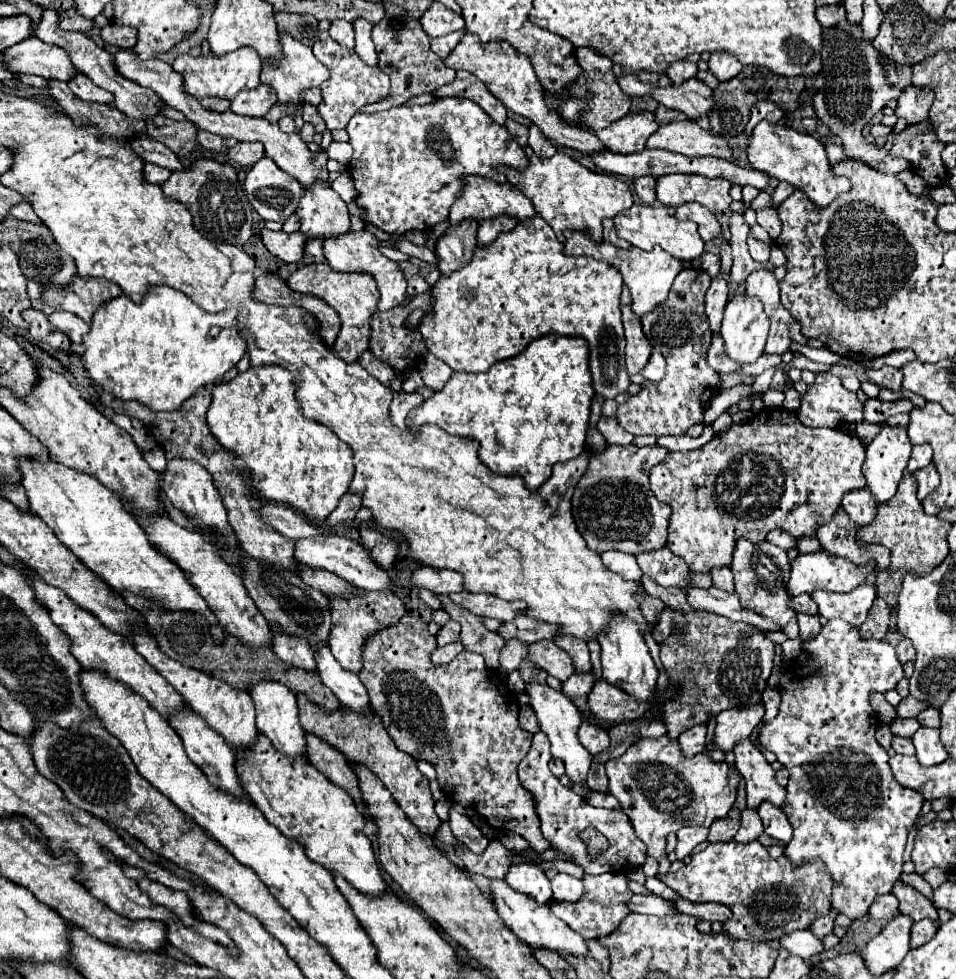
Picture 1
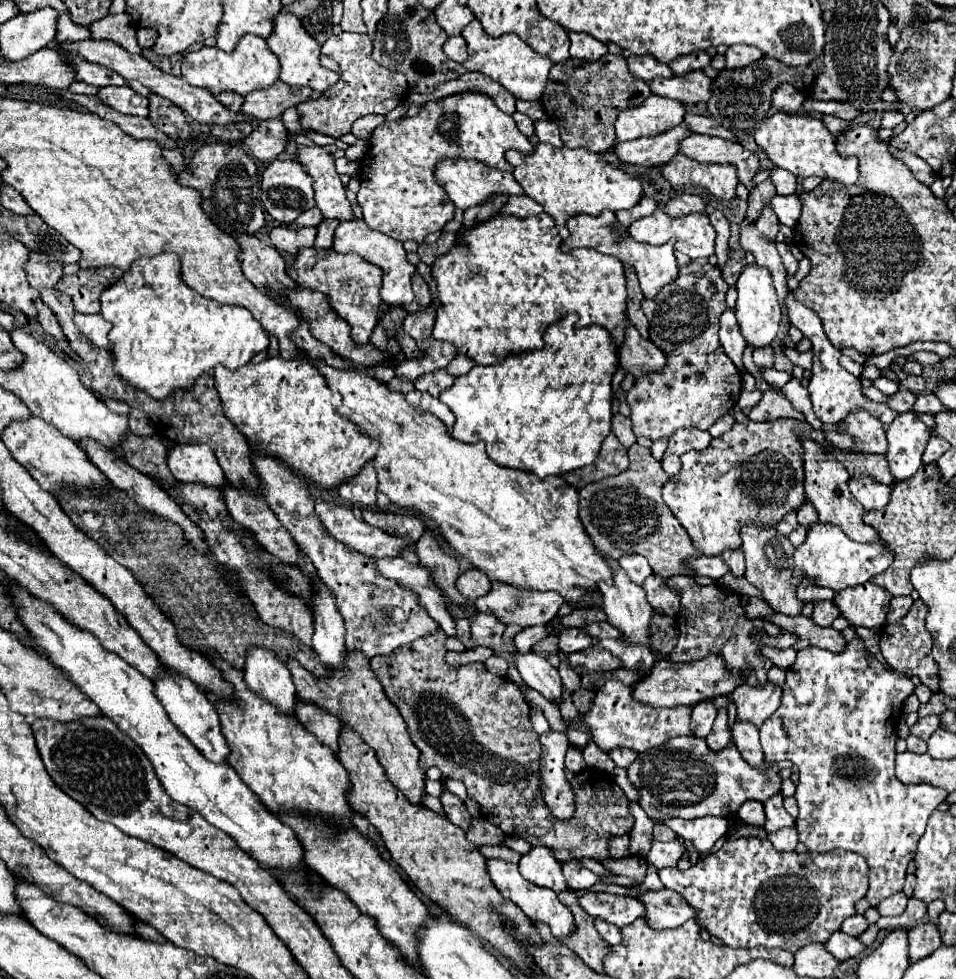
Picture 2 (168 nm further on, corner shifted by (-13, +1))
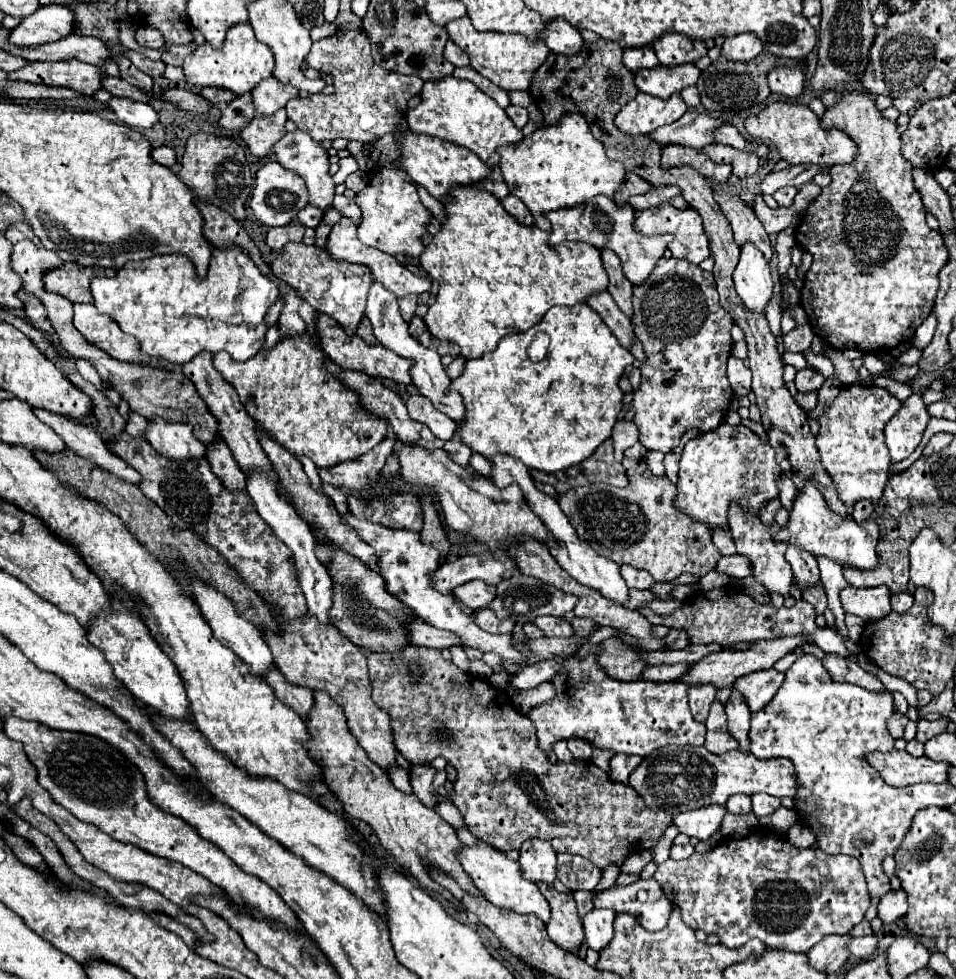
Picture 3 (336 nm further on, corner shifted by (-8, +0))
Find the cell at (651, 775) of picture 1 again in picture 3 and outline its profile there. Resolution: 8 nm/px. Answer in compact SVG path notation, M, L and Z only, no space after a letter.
M663 746L655 750L635 768L629 784L637 794L641 794L647 806L669 810L673 816L707 804L725 804L727 798L737 792L747 796L767 792L777 798L795 798L797 794L797 774L789 758L759 760L753 754L739 750L715 756L703 746Z

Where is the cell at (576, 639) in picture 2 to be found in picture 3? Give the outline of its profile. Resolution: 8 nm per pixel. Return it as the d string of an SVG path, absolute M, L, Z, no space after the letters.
M539 616L533 622L537 628L545 632L545 636L571 636L573 628L565 618L555 618L555 616Z

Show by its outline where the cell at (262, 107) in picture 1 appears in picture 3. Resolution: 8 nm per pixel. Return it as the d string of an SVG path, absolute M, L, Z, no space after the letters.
M275 76L259 82L259 86L255 86L253 94L253 104L257 114L275 114L279 108L283 108L291 98L297 98L295 86L285 86L281 84Z

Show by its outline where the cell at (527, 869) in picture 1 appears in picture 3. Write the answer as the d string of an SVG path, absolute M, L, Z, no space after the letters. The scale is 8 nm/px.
M527 840L521 846L521 870L523 876L531 882L545 882L553 884L555 882L555 850L551 848L549 842L543 840Z

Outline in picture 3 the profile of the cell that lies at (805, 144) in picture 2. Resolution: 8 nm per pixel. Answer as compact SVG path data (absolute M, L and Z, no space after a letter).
M773 102L765 106L759 114L745 120L745 128L751 138L763 138L777 146L783 160L789 164L817 164L817 166L835 166L847 164L853 160L857 148L855 142L839 128L821 128L817 114L805 104L791 102Z

